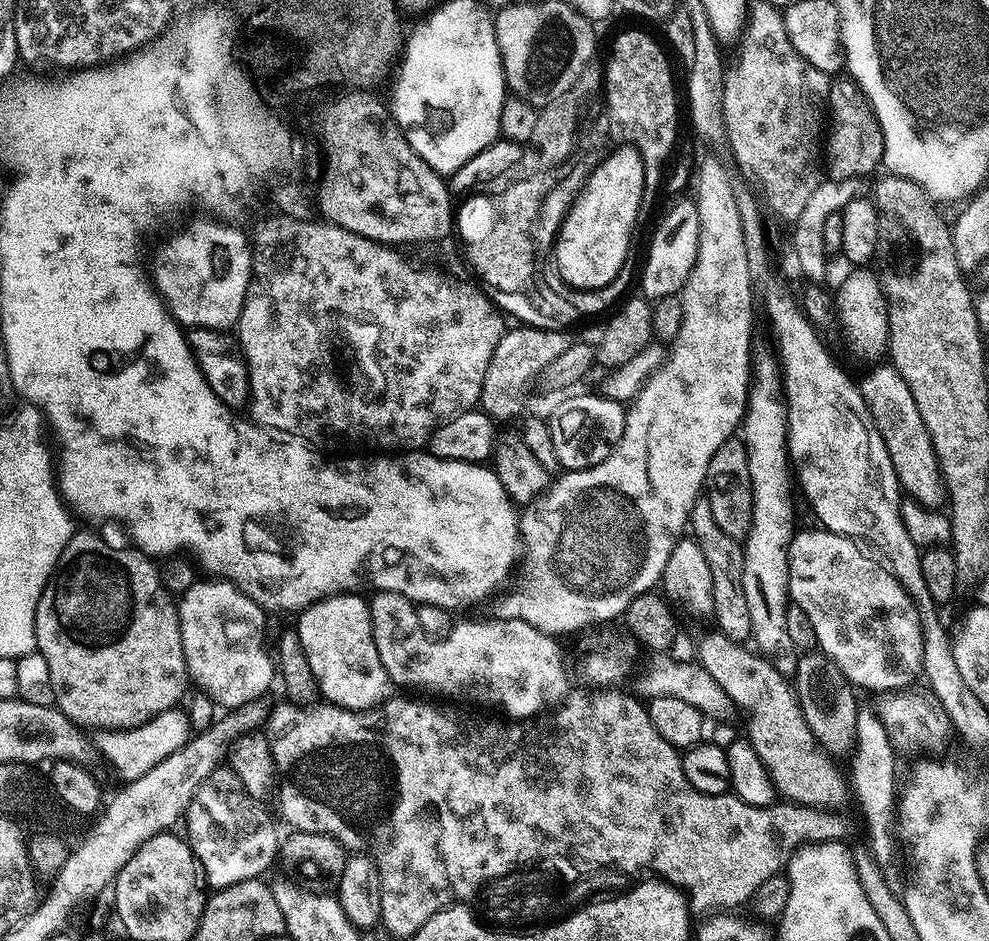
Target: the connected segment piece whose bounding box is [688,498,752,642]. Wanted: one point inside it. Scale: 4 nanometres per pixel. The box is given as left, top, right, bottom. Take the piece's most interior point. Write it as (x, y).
(725, 556)

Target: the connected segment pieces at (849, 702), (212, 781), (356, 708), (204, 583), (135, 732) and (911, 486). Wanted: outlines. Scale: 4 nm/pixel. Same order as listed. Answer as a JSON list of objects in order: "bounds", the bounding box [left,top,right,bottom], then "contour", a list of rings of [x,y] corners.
[{"bounds":[794,650,862,753],"contour":[[[808,650],[796,661],[794,691],[817,743],[829,753],[847,753],[856,739],[858,714],[862,711],[862,704],[856,701],[857,689],[848,681],[846,674],[827,653]]]},{"bounds":[186,766,282,890],"contour":[[[227,766],[215,768],[202,782],[202,786],[198,786],[186,813],[186,825],[188,824],[186,839],[188,845],[192,847],[196,863],[199,864],[209,889],[219,890],[226,886],[234,886],[238,882],[263,877],[265,875],[263,872],[275,859],[277,860],[278,849],[282,843],[281,837],[279,835],[276,837],[277,821],[268,820],[267,810],[259,808],[256,804],[259,804],[257,797],[251,796],[244,789],[238,774],[234,774]]]},{"bounds":[295,594,394,712],"contour":[[[356,594],[326,596],[318,604],[299,613],[300,624],[295,625],[300,636],[300,645],[314,670],[314,678],[320,687],[320,696],[329,704],[348,708],[352,712],[364,712],[368,708],[377,708],[389,699],[394,685],[378,658],[378,646],[374,646],[372,623],[368,604],[362,602]]]},{"bounds":[178,578,274,710],"contour":[[[200,578],[196,583],[190,586],[188,590],[183,592],[179,597],[178,607],[180,609],[180,629],[182,630],[182,650],[186,658],[186,666],[188,667],[188,675],[191,683],[197,689],[207,692],[213,704],[224,710],[241,708],[246,702],[251,700],[259,700],[265,695],[264,691],[271,686],[272,680],[274,684],[274,656],[270,651],[270,644],[264,641],[264,616],[266,617],[265,609],[259,604],[255,604],[241,588],[236,587],[230,580],[223,578]]]},{"bounds":[95,707,190,781],"contour":[[[175,707],[137,728],[100,730],[95,736],[97,750],[108,759],[109,766],[121,776],[121,781],[137,780],[142,778],[142,774],[146,774],[146,770],[154,770],[154,766],[162,762],[162,758],[170,758],[174,750],[178,750],[190,739],[188,713]]]},{"bounds":[858,362,946,508],"contour":[[[884,362],[870,369],[864,377],[859,377],[858,383],[876,429],[886,442],[901,489],[920,504],[940,508],[946,500],[944,478],[940,475],[940,459],[936,456],[932,439],[926,430],[926,422],[922,422],[922,414],[918,414],[914,394],[910,394],[910,386],[906,386],[906,378],[902,378],[902,374],[898,374],[891,363]]]}]

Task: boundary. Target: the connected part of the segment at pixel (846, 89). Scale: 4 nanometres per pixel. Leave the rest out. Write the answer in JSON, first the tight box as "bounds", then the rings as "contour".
{"bounds":[826,79,884,182],"contour":[[[833,79],[828,86],[826,112],[830,117],[830,127],[826,132],[826,176],[829,180],[856,182],[859,176],[868,176],[883,165],[884,135],[863,90],[855,80],[843,79]]]}

